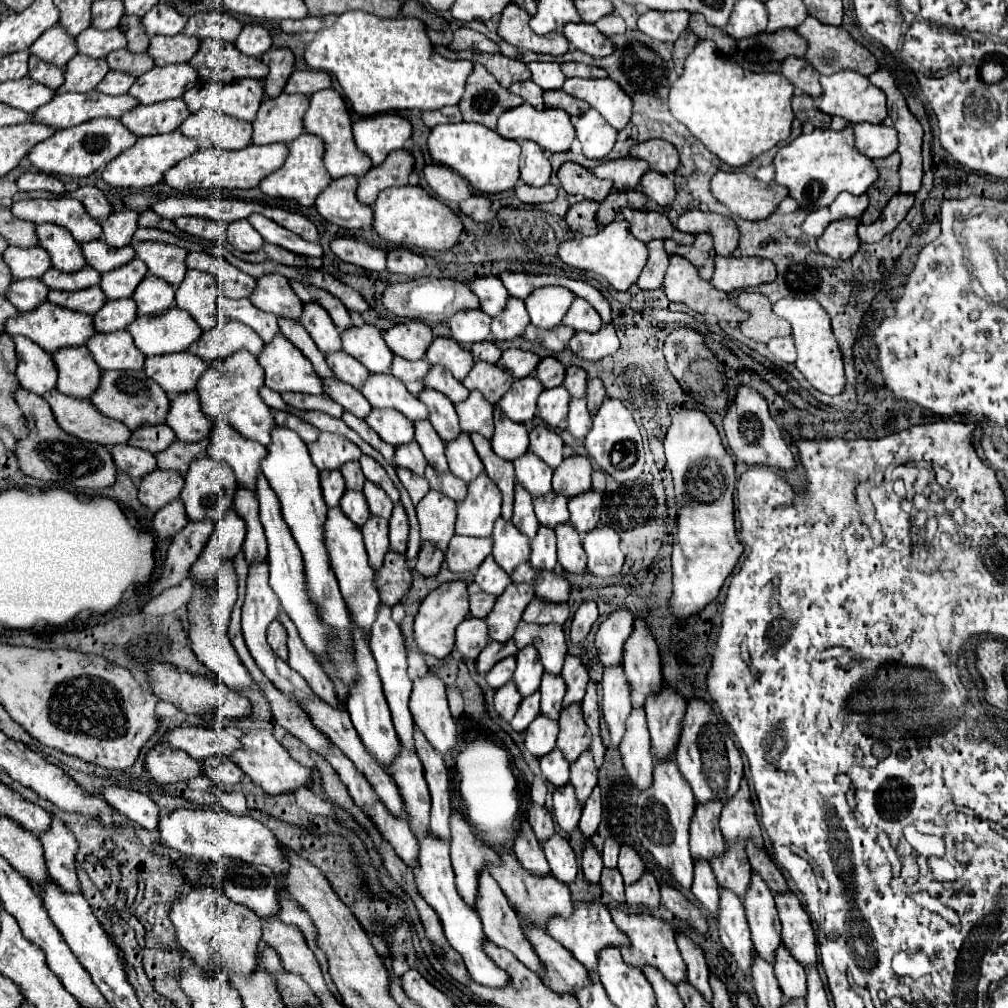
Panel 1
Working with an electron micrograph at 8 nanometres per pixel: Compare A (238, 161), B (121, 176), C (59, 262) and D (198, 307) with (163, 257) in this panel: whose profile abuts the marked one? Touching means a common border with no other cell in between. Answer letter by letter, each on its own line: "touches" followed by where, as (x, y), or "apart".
A: apart
B: apart
C: apart
D: touches (182, 279)

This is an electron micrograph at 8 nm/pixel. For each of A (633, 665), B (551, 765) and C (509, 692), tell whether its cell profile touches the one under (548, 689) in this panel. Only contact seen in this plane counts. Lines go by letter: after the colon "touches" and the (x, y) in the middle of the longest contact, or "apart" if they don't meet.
A: apart
B: apart
C: apart

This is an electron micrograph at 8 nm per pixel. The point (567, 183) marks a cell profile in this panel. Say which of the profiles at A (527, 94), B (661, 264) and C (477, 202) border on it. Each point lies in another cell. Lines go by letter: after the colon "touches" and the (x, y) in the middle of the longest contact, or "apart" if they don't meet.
A: apart
B: apart
C: apart

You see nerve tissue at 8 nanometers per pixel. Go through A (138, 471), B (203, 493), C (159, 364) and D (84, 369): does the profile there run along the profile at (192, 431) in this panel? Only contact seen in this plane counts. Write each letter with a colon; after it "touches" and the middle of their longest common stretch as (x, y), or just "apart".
A: apart
B: apart
C: touches (183, 392)
D: apart

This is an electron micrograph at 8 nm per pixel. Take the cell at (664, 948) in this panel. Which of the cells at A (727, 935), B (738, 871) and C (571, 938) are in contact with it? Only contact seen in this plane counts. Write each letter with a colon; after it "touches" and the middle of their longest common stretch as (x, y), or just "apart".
A: apart
B: apart
C: touches (620, 930)

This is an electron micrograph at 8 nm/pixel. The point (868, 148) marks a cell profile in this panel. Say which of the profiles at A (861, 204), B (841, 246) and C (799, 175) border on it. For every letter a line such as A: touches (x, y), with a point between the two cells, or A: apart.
A: apart
B: apart
C: touches (854, 146)

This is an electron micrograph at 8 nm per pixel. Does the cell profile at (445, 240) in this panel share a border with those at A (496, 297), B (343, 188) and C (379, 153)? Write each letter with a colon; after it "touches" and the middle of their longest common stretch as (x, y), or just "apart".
A: apart
B: touches (372, 216)
C: apart

